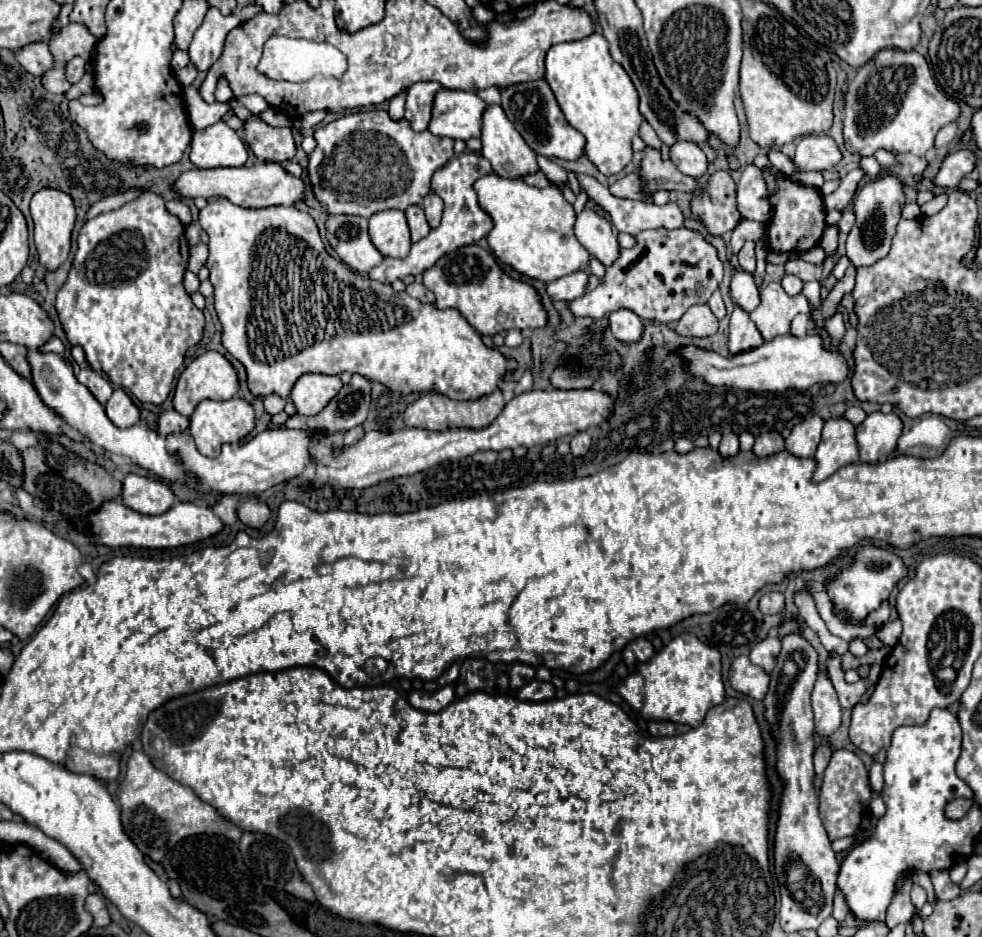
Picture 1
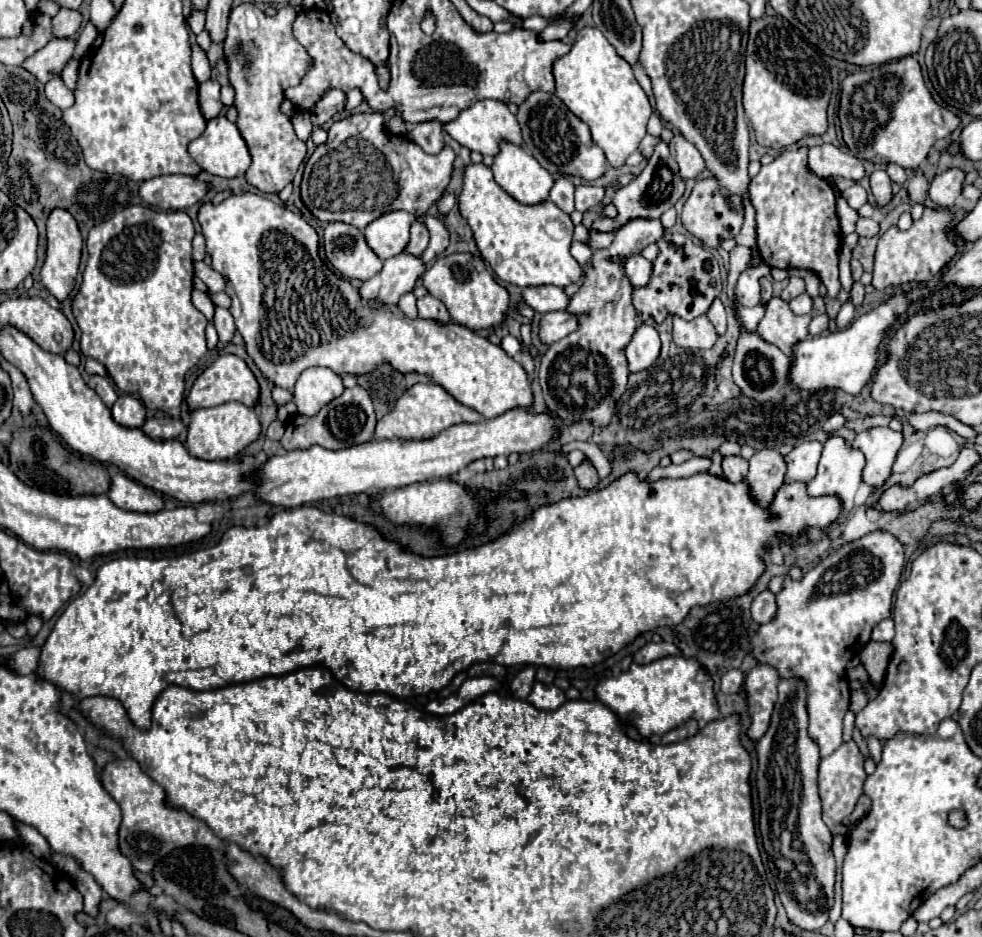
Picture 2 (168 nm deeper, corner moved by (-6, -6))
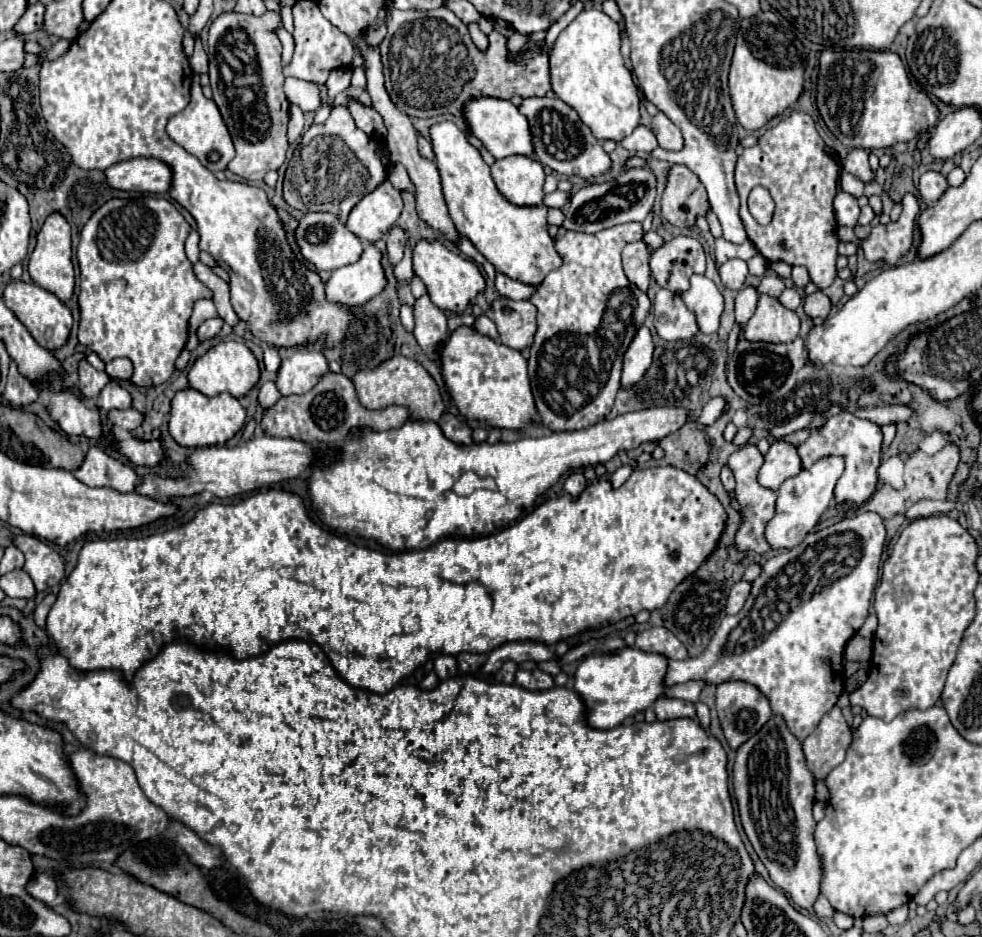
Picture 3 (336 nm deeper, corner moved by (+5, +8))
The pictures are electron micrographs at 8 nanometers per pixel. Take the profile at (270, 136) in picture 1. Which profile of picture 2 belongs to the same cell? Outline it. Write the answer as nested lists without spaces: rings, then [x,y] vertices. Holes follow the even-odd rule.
[[[244,2],[230,12],[227,37],[223,43],[224,60],[228,66],[228,80],[230,80],[230,86],[234,88],[234,108],[238,110],[236,126],[238,126],[238,130],[250,150],[250,156],[252,156],[252,164],[246,170],[246,182],[250,186],[258,188],[260,192],[276,192],[278,194],[286,184],[292,182],[298,166],[306,158],[306,144],[296,136],[290,118],[280,112],[280,104],[284,100],[284,90],[288,86],[298,84],[310,64],[310,58],[308,58],[304,46],[298,44],[296,38],[292,36],[292,22],[298,12],[302,12],[300,6],[286,4],[276,12],[276,16],[266,16],[252,2]]]

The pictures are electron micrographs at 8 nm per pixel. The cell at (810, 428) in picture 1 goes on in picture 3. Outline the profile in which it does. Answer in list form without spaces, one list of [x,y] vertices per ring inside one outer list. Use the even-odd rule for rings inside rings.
[[[775,440],[765,454],[765,464],[759,470],[759,482],[765,488],[777,490],[787,478],[803,470],[797,446],[787,440]]]

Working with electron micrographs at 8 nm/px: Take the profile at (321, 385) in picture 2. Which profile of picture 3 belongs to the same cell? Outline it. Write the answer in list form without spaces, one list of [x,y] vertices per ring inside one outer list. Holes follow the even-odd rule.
[[[295,352],[281,362],[277,388],[283,396],[307,394],[329,372],[323,352]]]

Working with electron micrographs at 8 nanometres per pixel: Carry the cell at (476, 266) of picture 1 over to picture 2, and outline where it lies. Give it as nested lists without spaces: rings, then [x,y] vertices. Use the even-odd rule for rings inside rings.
[[[472,254],[442,256],[440,260],[434,260],[434,264],[424,272],[422,284],[434,298],[444,302],[454,324],[466,326],[470,330],[482,330],[482,328],[494,328],[504,322],[510,304],[508,292],[486,270],[482,258],[476,258]]]

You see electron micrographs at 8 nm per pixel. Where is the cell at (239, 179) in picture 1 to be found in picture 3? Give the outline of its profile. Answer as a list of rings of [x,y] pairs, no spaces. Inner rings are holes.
[[[133,158],[113,164],[107,170],[107,182],[119,190],[165,194],[171,188],[173,172],[157,158]]]

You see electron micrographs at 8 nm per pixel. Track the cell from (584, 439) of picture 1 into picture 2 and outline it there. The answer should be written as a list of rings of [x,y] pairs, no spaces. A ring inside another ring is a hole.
[[[590,460],[576,468],[576,478],[578,478],[578,486],[580,486],[582,490],[592,490],[592,488],[596,488],[598,482],[600,482],[600,478],[598,478],[594,466],[590,464]]]

